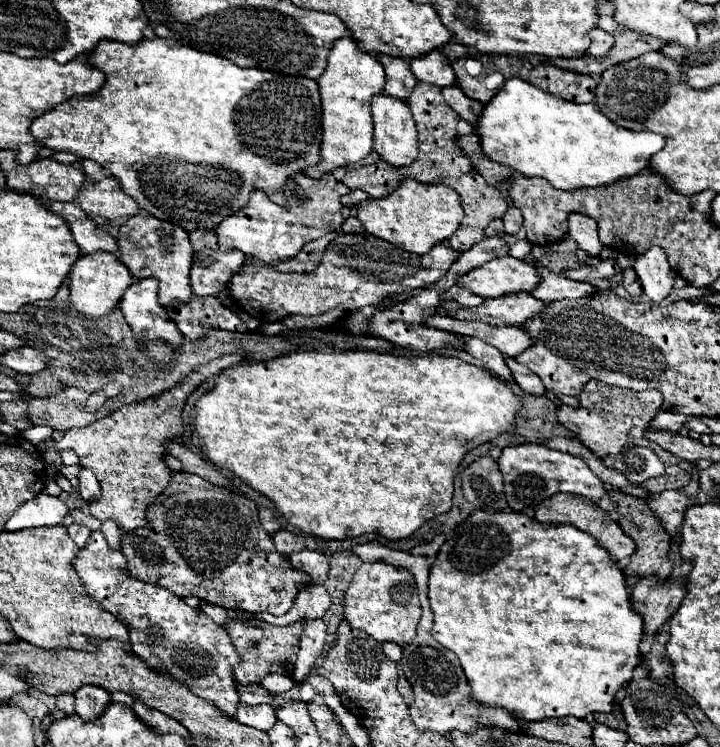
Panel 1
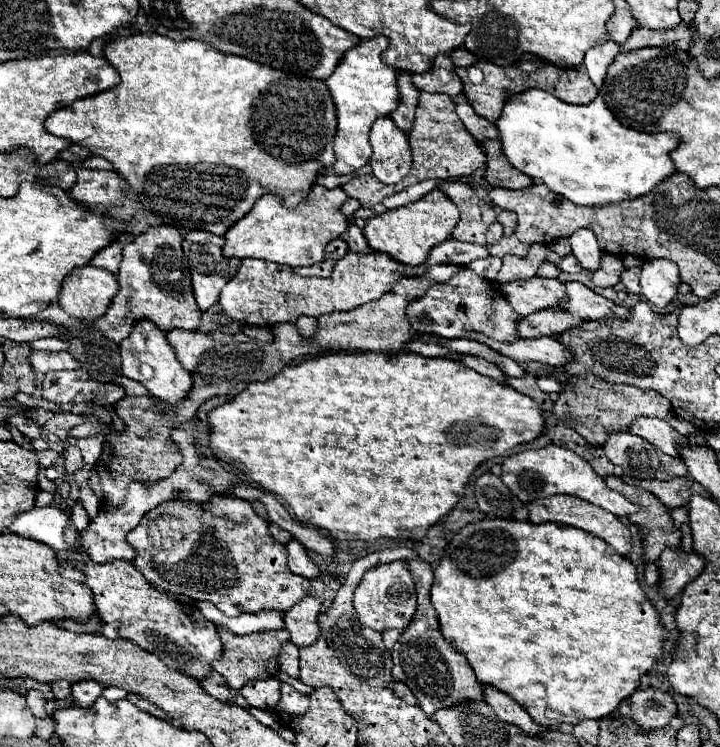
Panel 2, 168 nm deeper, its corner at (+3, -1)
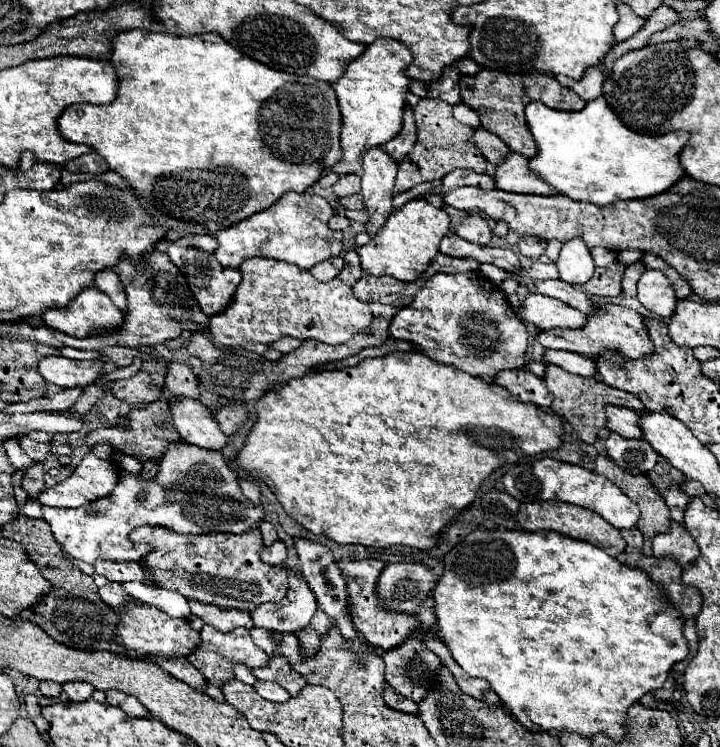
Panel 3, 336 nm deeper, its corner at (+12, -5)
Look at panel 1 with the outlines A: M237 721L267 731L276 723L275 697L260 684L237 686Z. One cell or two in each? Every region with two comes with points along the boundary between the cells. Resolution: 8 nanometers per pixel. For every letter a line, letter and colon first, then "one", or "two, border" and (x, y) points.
A: two, border (239, 702), (256, 704), (273, 705)

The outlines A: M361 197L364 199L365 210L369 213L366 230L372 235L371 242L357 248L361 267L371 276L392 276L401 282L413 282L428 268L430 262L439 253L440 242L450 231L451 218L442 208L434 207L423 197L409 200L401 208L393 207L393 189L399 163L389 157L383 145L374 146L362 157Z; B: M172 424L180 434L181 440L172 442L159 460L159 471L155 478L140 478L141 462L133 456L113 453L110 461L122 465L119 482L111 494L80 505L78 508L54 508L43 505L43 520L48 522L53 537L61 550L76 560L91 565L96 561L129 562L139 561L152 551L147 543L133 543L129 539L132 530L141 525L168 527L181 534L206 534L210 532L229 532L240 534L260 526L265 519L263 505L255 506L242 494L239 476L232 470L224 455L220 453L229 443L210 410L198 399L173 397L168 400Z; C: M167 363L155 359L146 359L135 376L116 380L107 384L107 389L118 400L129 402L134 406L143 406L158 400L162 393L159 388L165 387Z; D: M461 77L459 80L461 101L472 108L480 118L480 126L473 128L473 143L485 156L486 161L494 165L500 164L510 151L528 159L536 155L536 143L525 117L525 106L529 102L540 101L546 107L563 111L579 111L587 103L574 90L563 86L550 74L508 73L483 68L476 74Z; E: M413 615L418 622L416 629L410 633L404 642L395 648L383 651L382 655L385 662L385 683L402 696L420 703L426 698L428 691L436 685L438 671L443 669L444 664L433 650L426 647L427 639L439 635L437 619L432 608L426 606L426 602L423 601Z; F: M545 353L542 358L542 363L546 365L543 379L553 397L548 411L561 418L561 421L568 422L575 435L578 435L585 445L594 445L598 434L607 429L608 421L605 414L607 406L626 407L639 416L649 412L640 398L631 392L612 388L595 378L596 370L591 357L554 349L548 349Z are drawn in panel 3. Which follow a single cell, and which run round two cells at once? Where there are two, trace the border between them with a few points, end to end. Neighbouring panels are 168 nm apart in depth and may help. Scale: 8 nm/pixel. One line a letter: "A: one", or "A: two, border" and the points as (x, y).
A: two, border (395, 209), (385, 219), (384, 225), (372, 236)
B: two, border (181, 439), (183, 438), (201, 448), (219, 451)
C: one
D: two, border (480, 126), (495, 133), (510, 150)
E: one
F: two, border (546, 365), (552, 363), (570, 372), (594, 377)

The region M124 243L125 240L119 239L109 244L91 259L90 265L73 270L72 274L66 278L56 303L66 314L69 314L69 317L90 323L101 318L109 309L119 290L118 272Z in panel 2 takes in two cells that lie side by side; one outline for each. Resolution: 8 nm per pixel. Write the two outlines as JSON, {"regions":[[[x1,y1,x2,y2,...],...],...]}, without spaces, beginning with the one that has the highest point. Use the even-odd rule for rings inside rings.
{"regions":[[[119,239,109,244,108,247,100,250,100,253,97,253,97,255,91,259,90,265,107,270,113,275,118,275,124,243,125,240]],[[87,265,66,278,56,303,69,317,90,323,105,314,118,290,118,275]]]}

